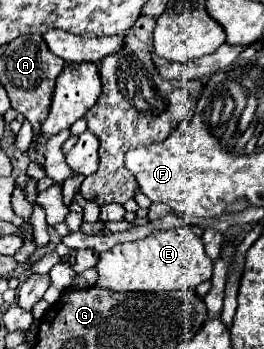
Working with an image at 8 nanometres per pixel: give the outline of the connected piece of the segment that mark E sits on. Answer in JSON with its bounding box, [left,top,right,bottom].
[96,226,212,292]

